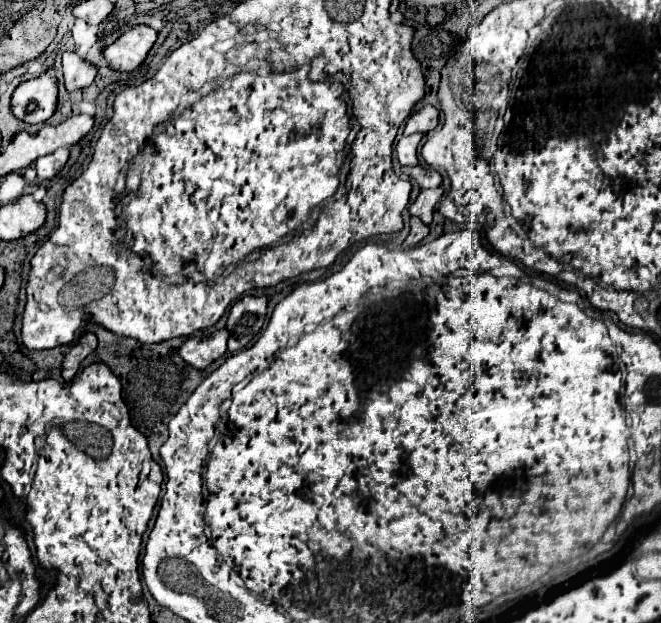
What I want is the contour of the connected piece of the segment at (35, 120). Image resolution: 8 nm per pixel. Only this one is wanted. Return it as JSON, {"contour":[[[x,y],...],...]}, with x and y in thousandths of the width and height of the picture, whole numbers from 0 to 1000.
{"contour":[[[62,119],[26,138],[17,157],[17,180],[44,199],[62,199],[80,186],[86,170],[86,125]]]}

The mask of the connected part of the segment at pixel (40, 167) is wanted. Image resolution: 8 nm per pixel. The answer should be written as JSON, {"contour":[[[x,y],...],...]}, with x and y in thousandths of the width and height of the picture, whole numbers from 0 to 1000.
{"contour":[[[89,238],[80,247],[71,247],[53,260],[56,286],[59,289],[77,289],[101,260],[104,254],[104,238]]]}

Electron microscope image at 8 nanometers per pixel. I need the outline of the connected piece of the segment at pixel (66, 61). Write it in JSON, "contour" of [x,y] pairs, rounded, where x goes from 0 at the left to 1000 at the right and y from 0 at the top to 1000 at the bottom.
{"contour":[[[95,83],[95,119],[98,119],[98,141],[104,148],[129,141],[141,132],[147,109],[129,96],[123,96],[113,83]]]}

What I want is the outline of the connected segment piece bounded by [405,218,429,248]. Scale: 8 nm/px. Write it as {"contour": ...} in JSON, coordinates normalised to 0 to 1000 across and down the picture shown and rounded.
{"contour":[[[622,350],[622,372],[619,372],[619,379],[613,382],[613,395],[619,398],[619,395],[634,392],[646,376],[649,376],[649,363],[637,360],[637,353],[631,353],[631,350]]]}

